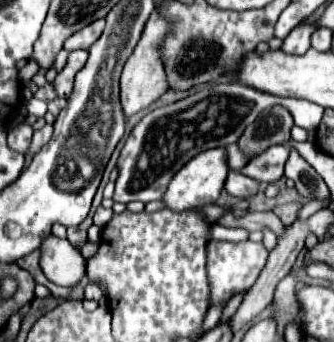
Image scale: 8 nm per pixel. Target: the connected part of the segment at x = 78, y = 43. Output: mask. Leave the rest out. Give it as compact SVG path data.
M98 19L94 23L90 23L88 27L80 29L76 35L72 35L66 43L64 43L64 49L66 51L76 51L76 49L88 49L94 41L100 39L104 31L104 19Z

